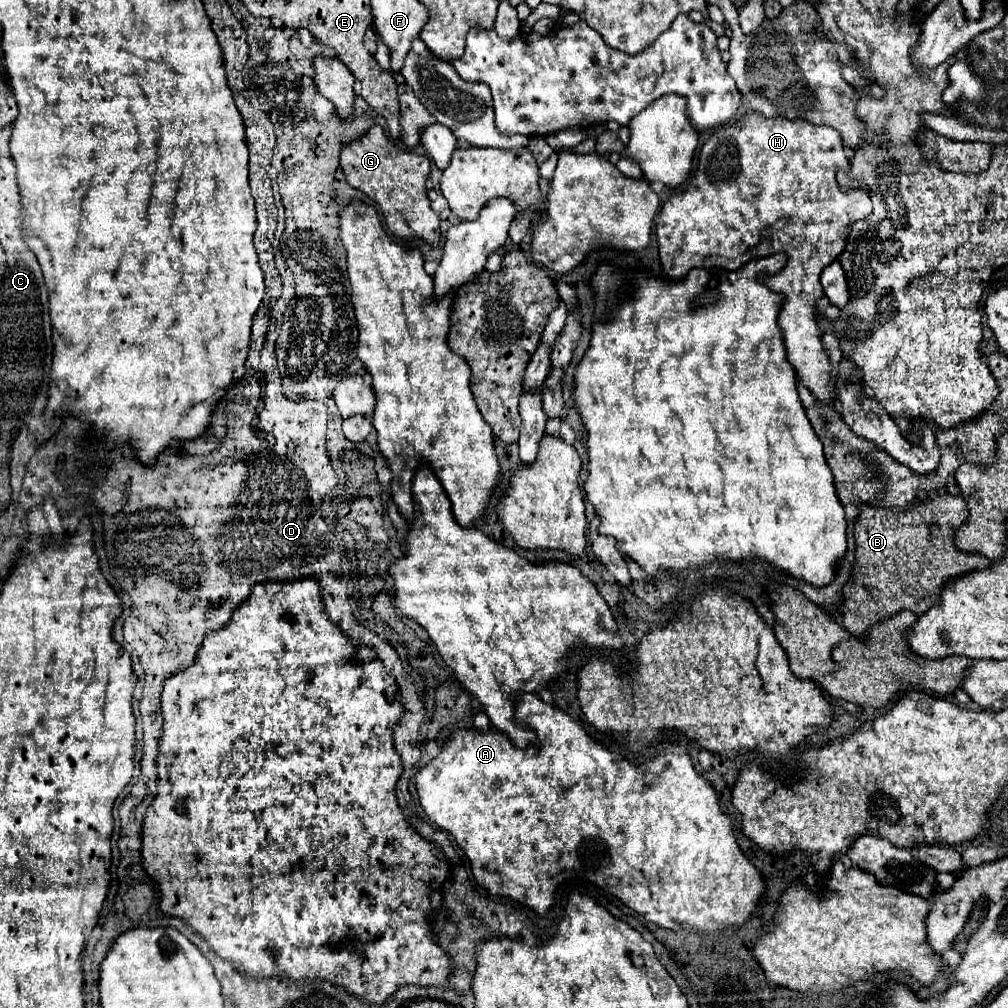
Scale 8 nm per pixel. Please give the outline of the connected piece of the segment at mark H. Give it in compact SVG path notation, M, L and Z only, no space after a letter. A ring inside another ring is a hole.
M749 112L737 122L719 126L711 138L703 144L699 152L699 164L695 174L687 180L681 190L675 190L663 204L657 218L657 242L659 258L665 276L671 280L681 280L693 268L721 268L737 270L755 256L767 256L783 252L787 256L787 266L765 280L771 290L783 294L783 306L779 312L779 330L787 348L787 360L793 364L797 376L803 384L823 402L833 398L831 380L853 380L861 382L859 370L849 360L831 364L829 356L821 344L821 334L815 322L815 300L823 296L823 286L819 274L843 252L849 224L865 218L871 212L869 190L863 184L851 192L843 192L835 180L835 172L843 168L849 170L849 160L845 156L843 140L839 132L829 126L815 126L803 122L803 118L765 118L759 112Z

